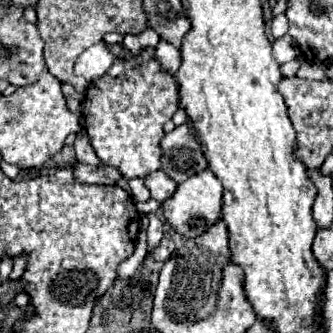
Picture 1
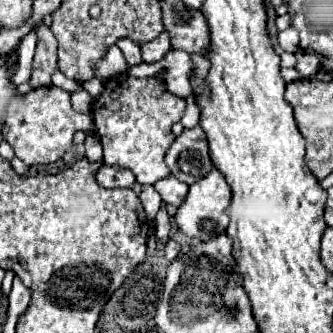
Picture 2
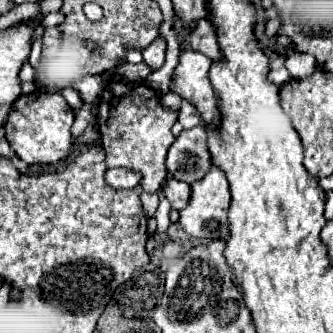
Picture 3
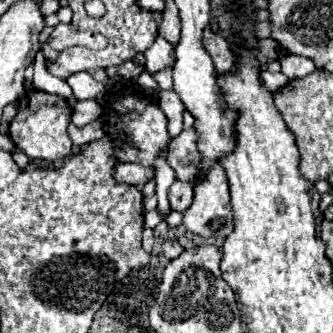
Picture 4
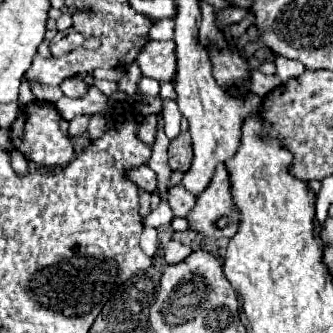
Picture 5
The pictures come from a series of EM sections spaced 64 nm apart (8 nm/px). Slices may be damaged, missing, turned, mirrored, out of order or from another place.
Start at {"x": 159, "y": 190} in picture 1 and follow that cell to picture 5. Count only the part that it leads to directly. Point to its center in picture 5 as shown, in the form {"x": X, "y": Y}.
{"x": 182, "y": 202}

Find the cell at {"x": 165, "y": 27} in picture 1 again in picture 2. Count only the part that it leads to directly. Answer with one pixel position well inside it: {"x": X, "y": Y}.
{"x": 190, "y": 34}

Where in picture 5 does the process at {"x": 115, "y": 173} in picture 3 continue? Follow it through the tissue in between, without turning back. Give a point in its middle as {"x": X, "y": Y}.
{"x": 144, "y": 177}

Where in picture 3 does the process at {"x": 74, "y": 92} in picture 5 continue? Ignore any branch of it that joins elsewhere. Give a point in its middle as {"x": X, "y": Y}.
{"x": 89, "y": 90}

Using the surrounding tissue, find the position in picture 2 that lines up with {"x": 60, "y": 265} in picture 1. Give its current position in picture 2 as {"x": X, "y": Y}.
{"x": 68, "y": 265}

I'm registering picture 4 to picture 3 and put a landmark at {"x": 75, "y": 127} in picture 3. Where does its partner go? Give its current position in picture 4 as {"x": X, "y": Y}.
{"x": 77, "y": 123}

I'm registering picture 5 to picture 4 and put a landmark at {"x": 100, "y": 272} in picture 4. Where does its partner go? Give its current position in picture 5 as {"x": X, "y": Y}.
{"x": 102, "y": 276}

